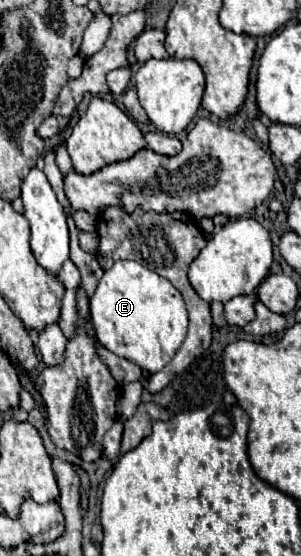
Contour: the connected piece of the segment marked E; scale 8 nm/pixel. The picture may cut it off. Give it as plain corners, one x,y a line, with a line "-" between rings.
116,260
114,266
104,272
94,296
90,298
90,312
98,342
146,372
162,370
186,338
188,310
182,294
172,286
172,282
136,260

